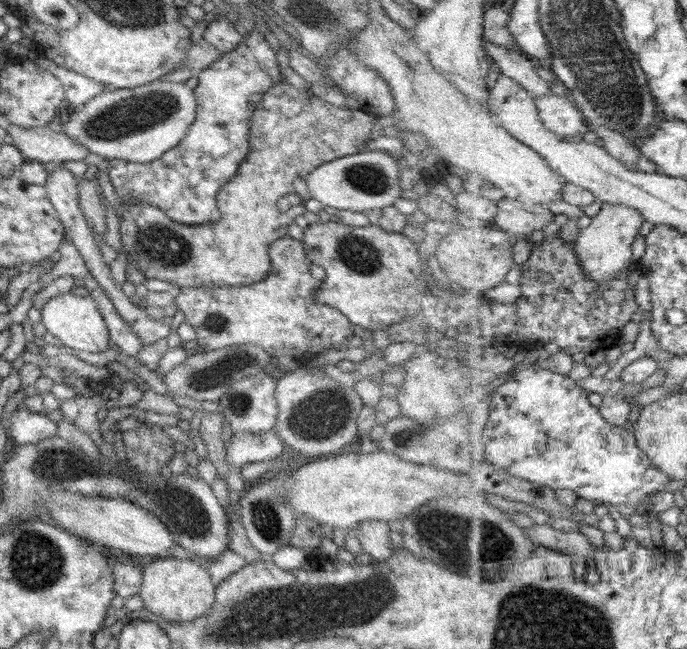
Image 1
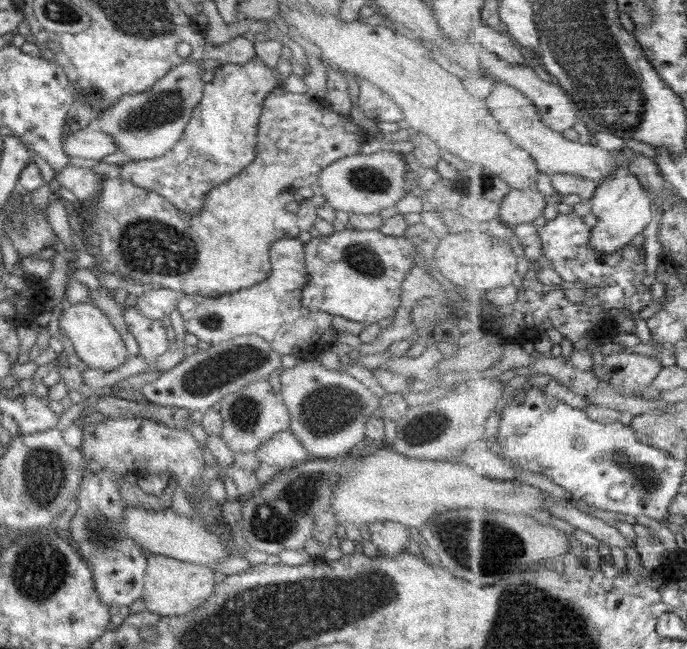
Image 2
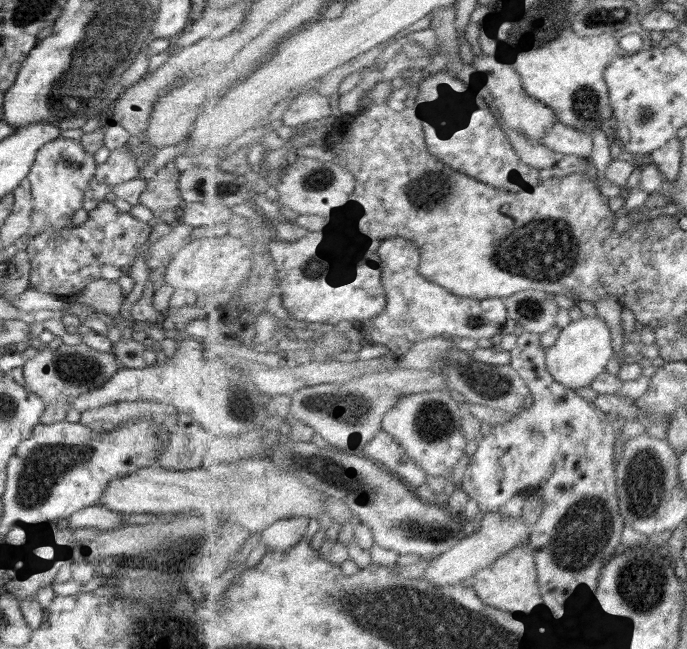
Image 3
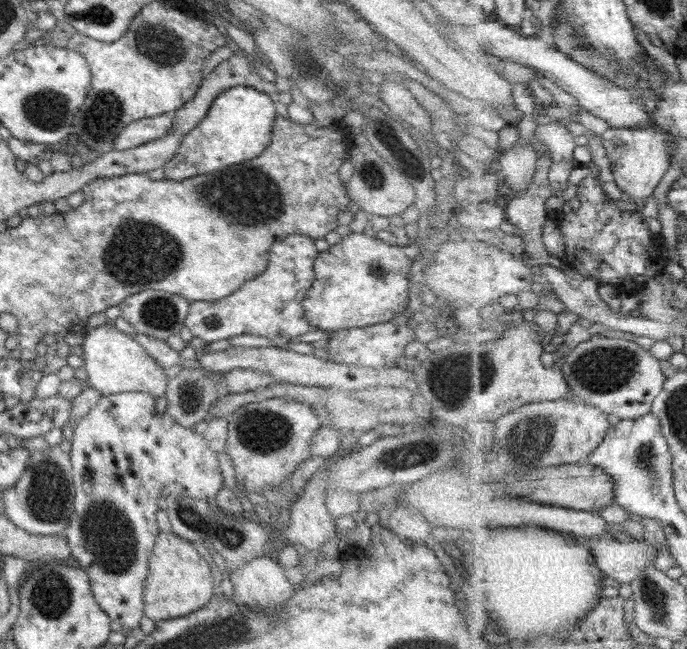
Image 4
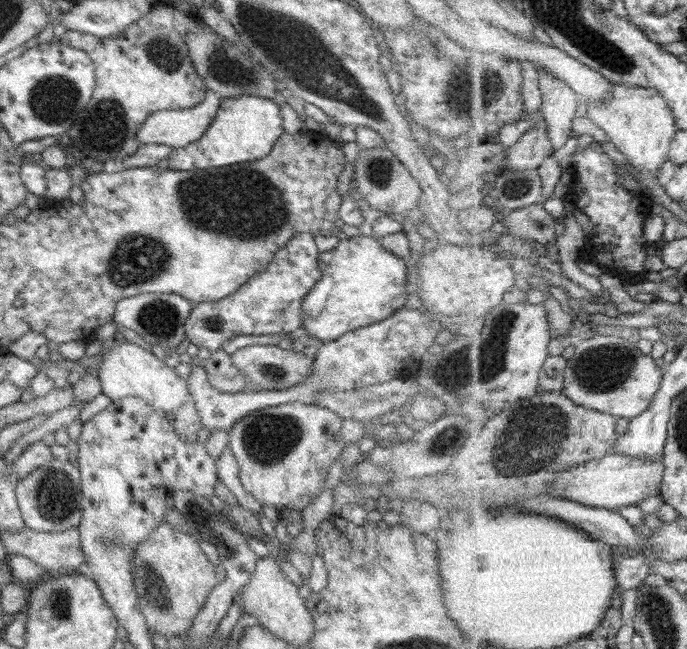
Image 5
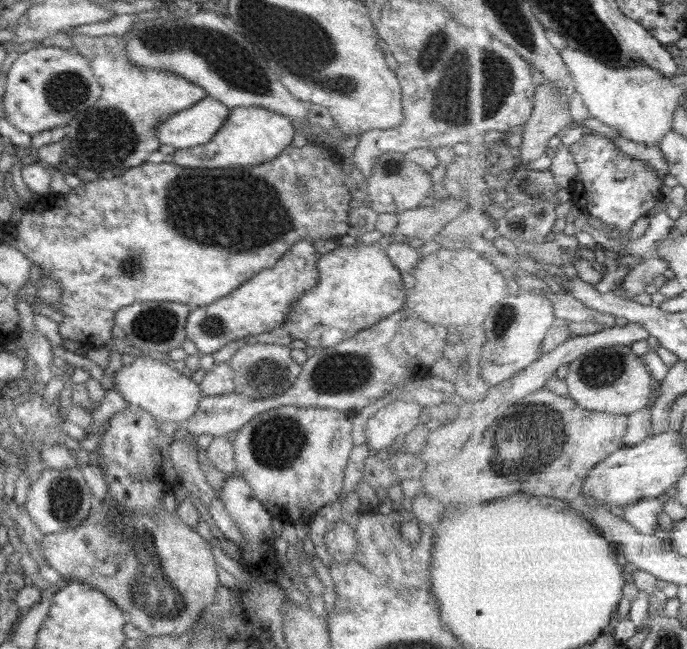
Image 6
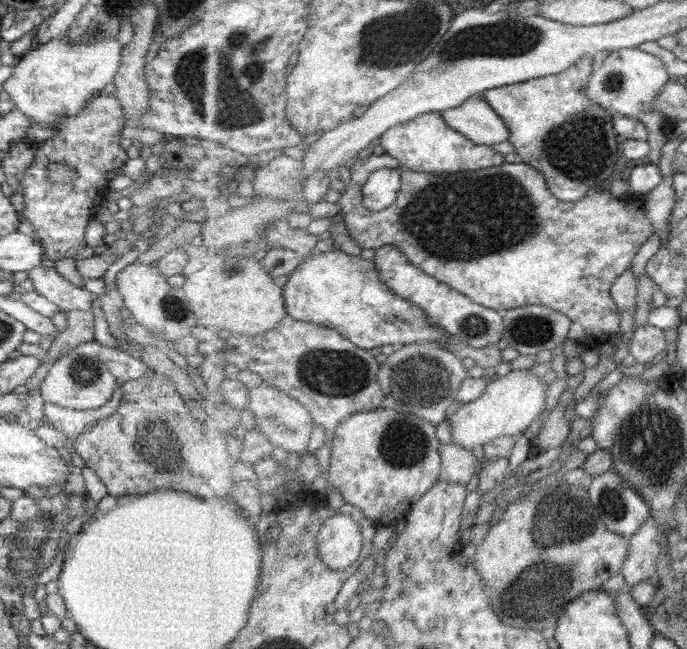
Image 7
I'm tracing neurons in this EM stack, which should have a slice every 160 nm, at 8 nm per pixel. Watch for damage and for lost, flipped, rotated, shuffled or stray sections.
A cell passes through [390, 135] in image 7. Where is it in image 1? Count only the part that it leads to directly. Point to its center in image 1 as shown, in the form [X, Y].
[182, 183]

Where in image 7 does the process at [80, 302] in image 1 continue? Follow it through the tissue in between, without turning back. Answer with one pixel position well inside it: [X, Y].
[509, 406]

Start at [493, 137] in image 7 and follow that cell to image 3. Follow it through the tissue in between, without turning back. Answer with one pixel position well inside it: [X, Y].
[565, 140]

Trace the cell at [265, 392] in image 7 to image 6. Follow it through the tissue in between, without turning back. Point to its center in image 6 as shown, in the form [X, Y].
[390, 424]

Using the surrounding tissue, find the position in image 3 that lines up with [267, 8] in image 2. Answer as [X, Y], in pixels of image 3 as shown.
[419, 8]

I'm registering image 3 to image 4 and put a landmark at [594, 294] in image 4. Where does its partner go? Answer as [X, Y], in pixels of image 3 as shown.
[92, 294]

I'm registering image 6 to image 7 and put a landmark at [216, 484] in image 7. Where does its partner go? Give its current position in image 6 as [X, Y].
[470, 484]

